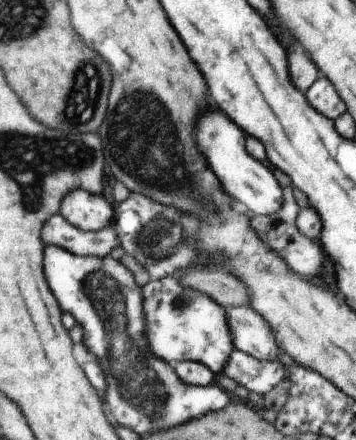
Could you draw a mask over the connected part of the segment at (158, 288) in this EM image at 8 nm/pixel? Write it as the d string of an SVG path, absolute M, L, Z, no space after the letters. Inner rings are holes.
M176 276L148 281L144 285L148 348L169 364L195 361L204 364L213 374L221 373L234 352L233 334L225 307L199 290L177 280Z

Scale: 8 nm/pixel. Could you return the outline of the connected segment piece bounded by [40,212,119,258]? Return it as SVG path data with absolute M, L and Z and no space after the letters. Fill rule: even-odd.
M59 212L44 222L40 236L44 246L62 247L71 254L84 257L107 256L109 251L119 243L111 225L101 230L84 231L73 226Z

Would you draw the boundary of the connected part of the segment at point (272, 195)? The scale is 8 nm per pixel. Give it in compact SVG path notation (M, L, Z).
M209 112L199 118L195 138L197 138L199 150L205 154L205 158L209 158L209 166L213 166L213 174L217 174L217 178L221 178L219 184L233 200L237 200L241 206L245 206L245 210L255 217L263 218L277 213L286 196L285 191L279 188L279 184L271 176L269 168L265 168L266 163L253 160L243 150L245 136L231 120L227 120L219 112Z

